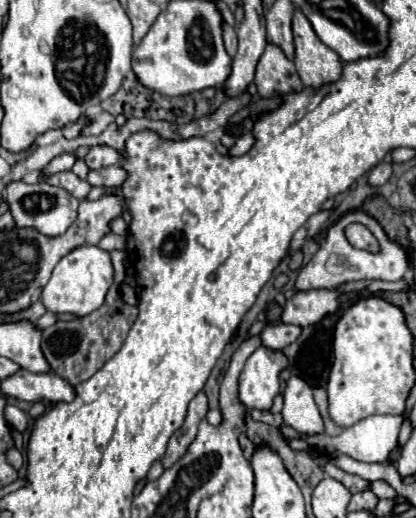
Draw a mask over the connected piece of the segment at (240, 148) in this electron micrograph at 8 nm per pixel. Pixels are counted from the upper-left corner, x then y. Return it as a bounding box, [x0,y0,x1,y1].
[230,119,254,157]

